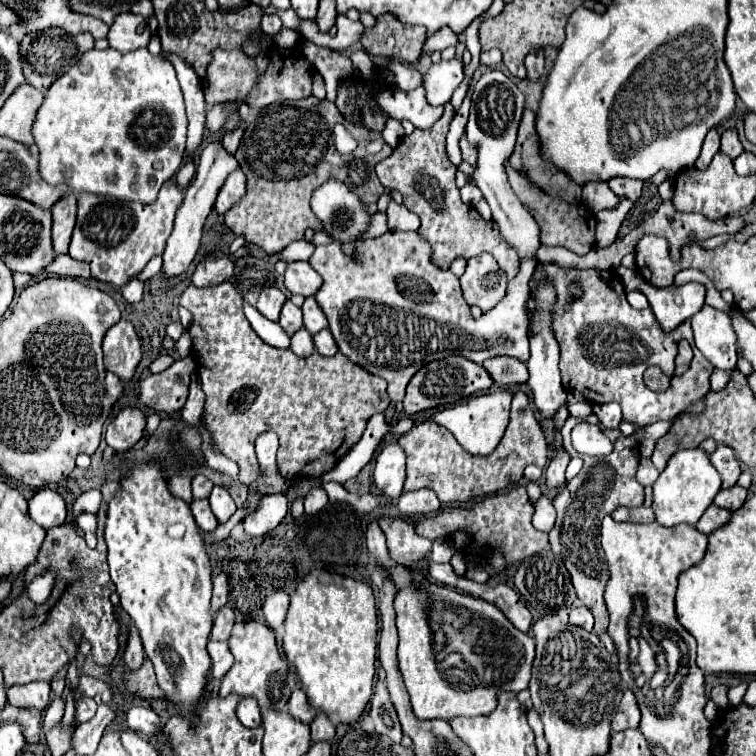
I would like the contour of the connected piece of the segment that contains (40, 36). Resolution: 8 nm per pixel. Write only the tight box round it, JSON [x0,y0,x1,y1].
[21,28,95,92]

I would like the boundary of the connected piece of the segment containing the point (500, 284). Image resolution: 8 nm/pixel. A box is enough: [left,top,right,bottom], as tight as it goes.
[461,254,507,312]

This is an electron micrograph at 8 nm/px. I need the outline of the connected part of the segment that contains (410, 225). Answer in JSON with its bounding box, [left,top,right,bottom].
[386,189,420,231]

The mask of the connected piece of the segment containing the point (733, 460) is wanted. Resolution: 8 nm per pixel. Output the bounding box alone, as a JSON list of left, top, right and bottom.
[711,444,741,488]

